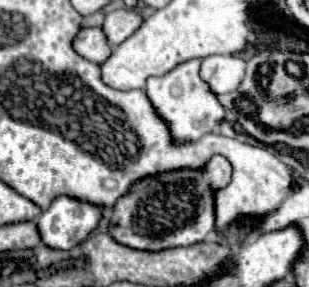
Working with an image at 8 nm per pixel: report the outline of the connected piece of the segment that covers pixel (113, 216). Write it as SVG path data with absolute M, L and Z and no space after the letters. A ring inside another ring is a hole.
M214 155L208 171L170 171L168 175L154 175L152 179L136 183L128 195L118 199L110 213L110 235L126 247L146 251L186 247L204 241L214 231L212 187L226 187L230 173L230 163Z

